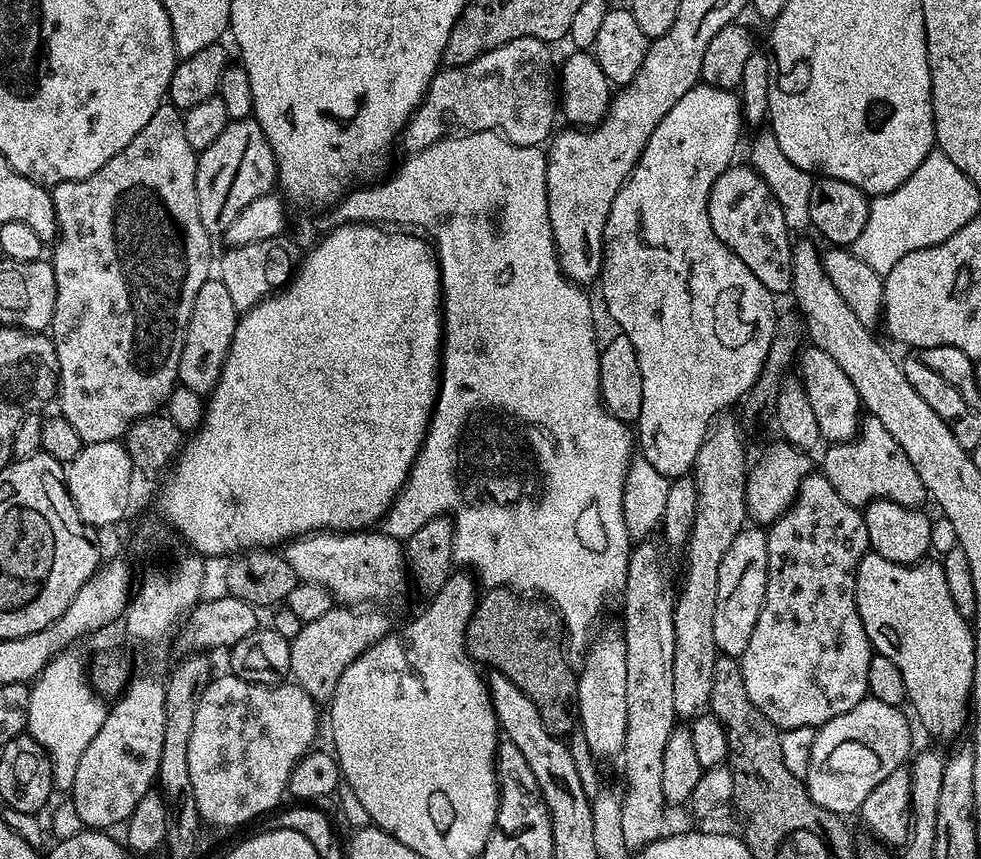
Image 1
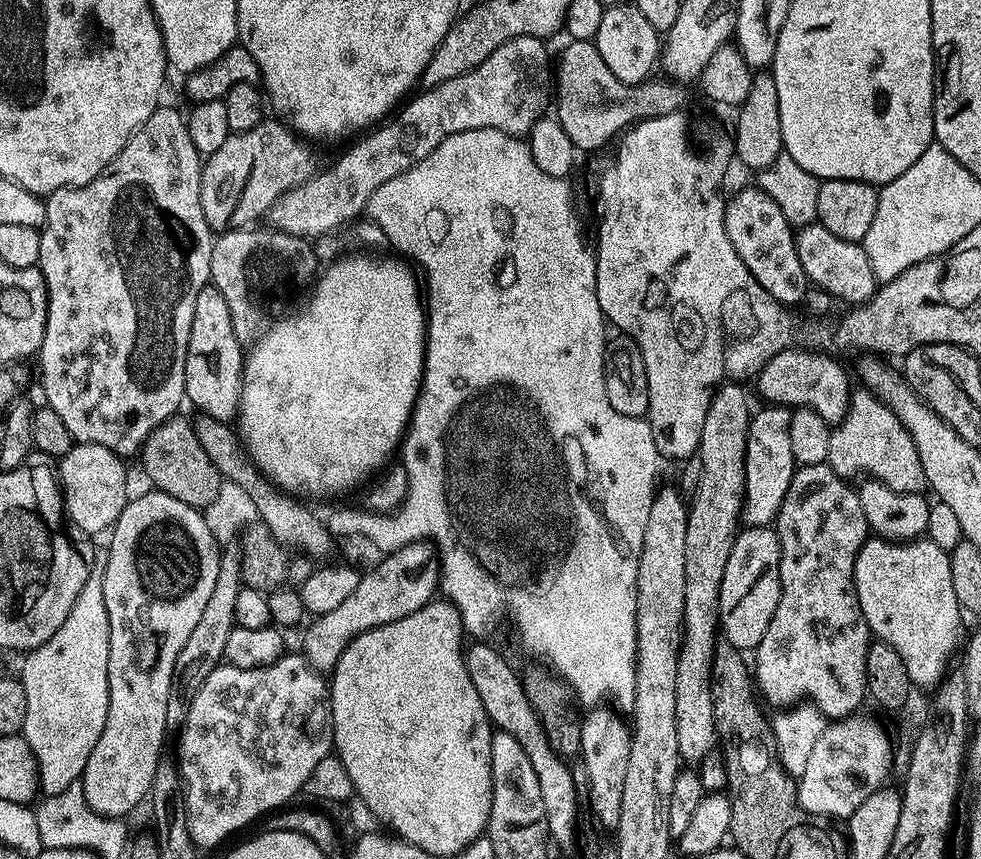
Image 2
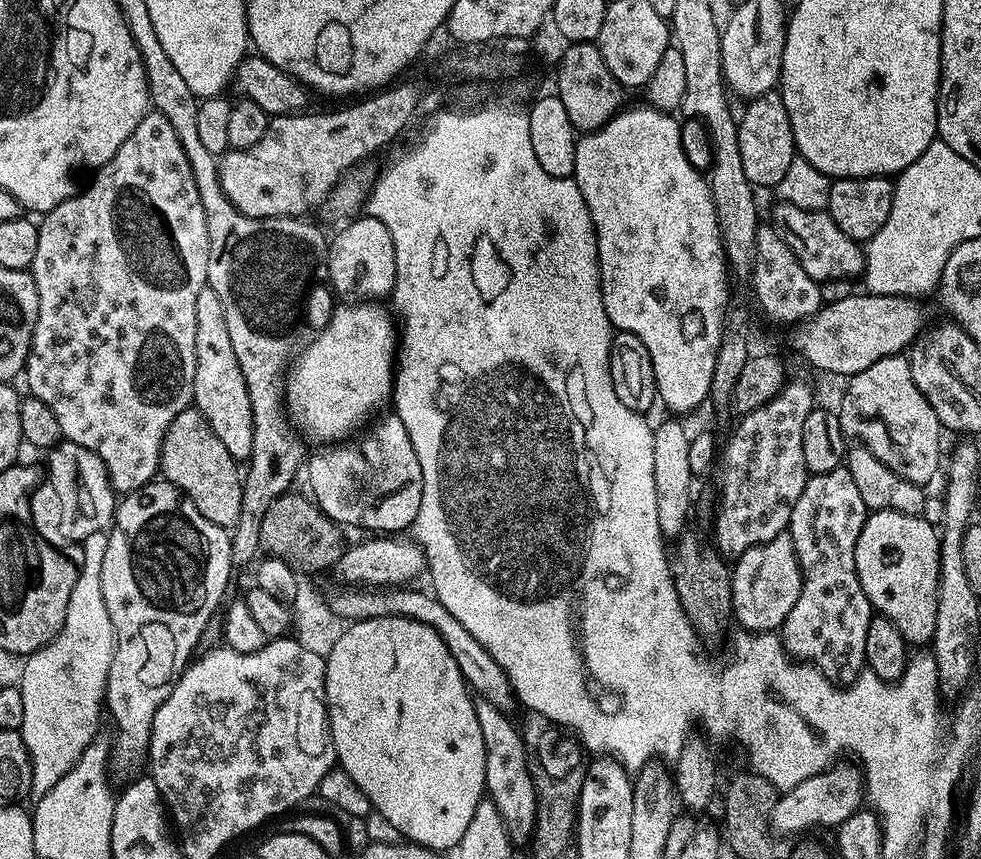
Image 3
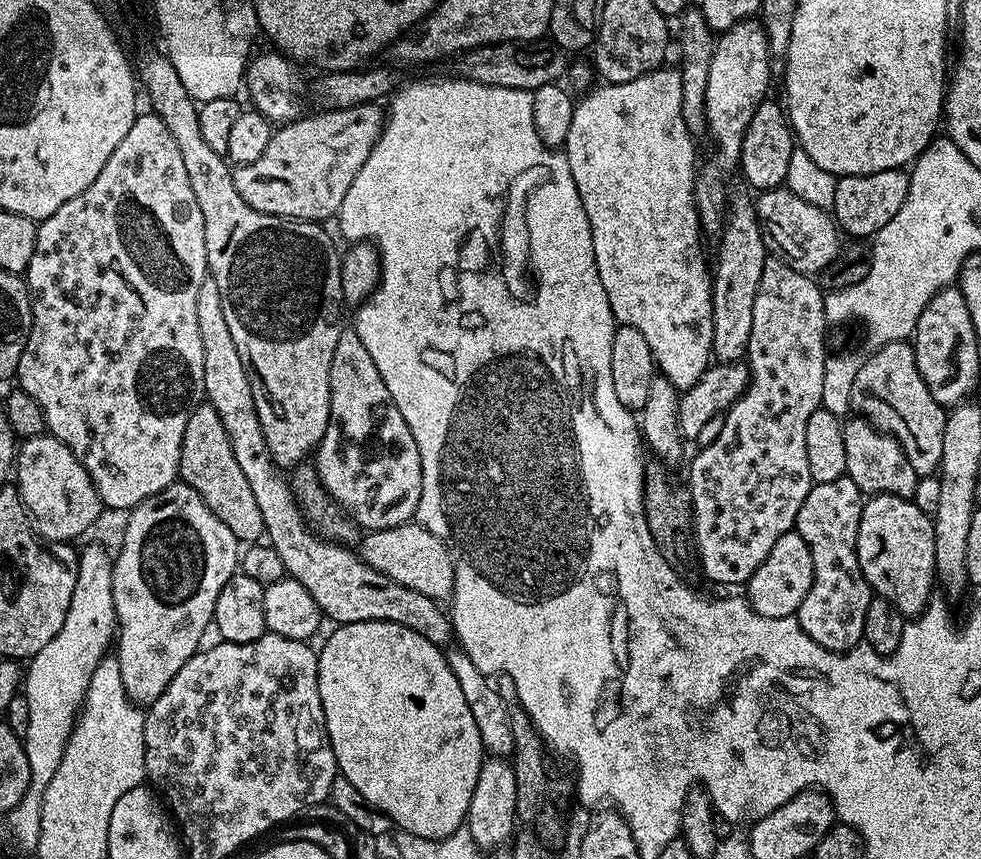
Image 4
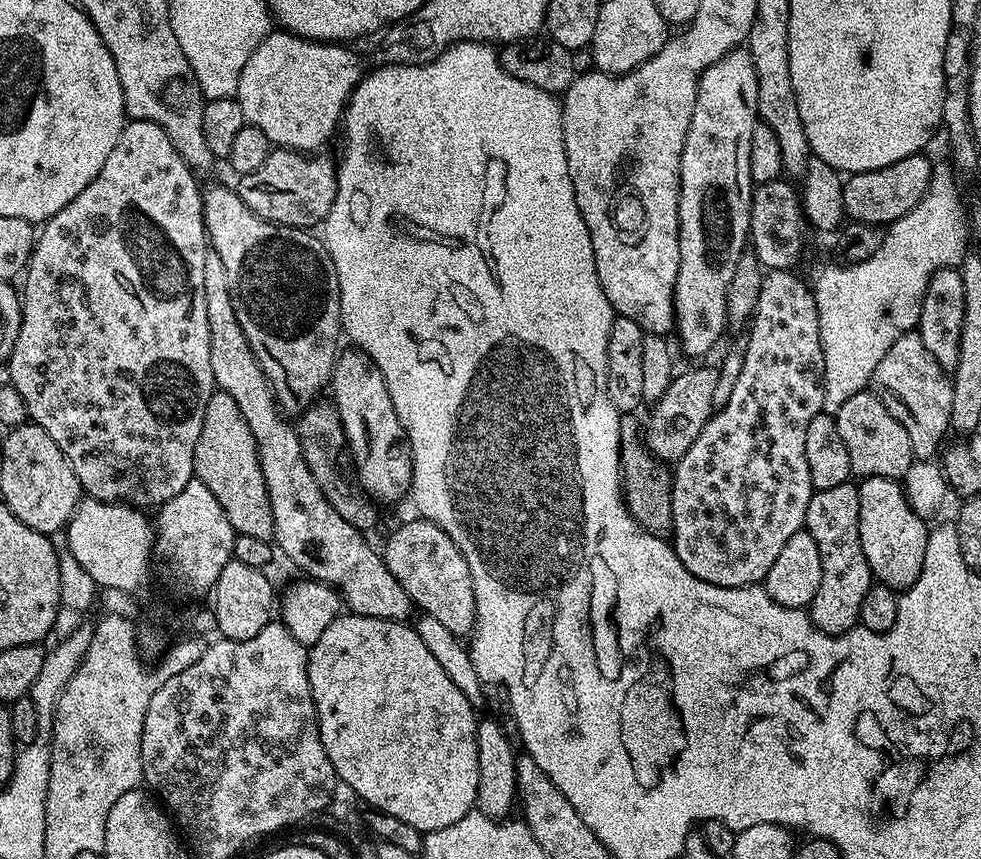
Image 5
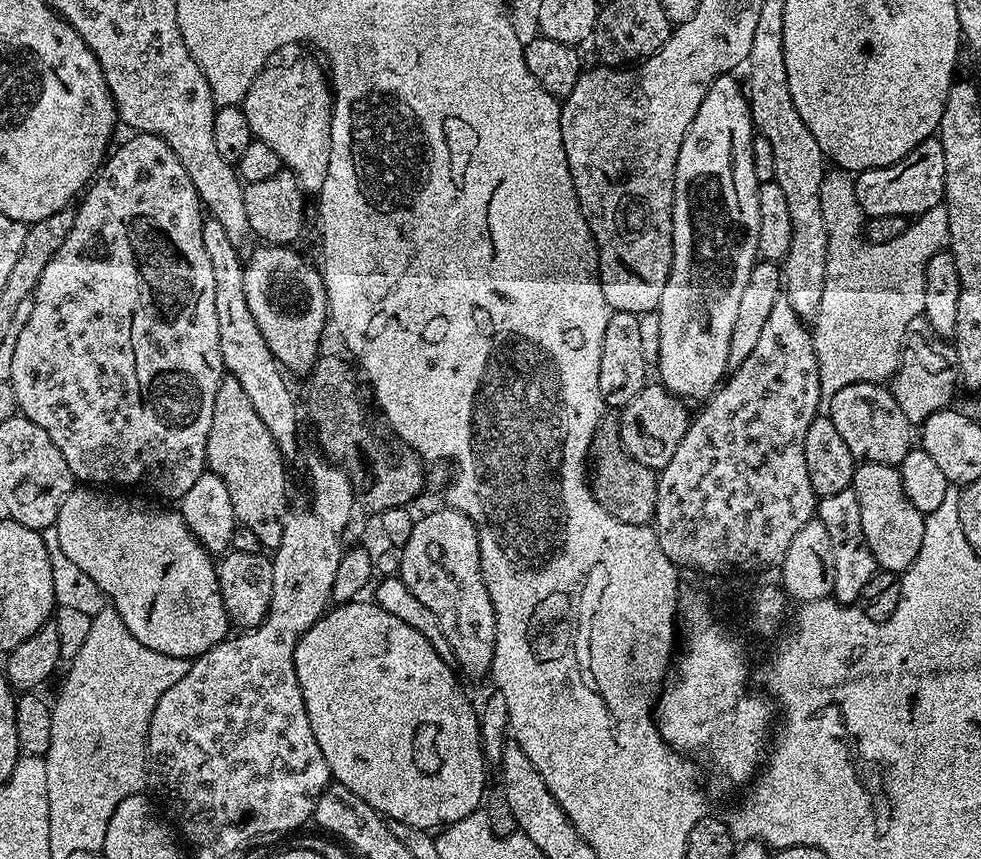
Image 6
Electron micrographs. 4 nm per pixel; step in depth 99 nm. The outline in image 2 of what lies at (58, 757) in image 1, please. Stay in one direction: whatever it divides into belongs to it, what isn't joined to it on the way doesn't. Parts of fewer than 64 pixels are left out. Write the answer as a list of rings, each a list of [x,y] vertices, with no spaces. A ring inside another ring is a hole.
[[[103,555],[91,557],[86,586],[70,606],[66,622],[58,626],[54,638],[23,657],[24,669],[18,673],[26,690],[22,735],[36,755],[44,796],[62,794],[83,777],[90,750],[94,750],[106,726],[110,622],[106,618],[106,598],[102,598],[104,562]]]

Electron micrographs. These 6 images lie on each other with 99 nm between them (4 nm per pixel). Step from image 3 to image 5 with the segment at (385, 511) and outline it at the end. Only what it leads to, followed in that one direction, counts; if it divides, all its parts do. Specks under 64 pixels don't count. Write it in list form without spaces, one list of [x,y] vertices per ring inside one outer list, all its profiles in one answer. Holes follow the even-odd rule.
[[[357,348],[344,349],[337,355],[336,364],[332,370],[330,381],[330,393],[336,406],[340,421],[343,424],[345,443],[349,455],[353,456],[358,468],[359,487],[377,503],[396,502],[403,495],[404,497],[411,491],[413,478],[413,452],[409,444],[408,435],[405,428],[401,426],[397,411],[394,410],[385,376],[375,362],[365,352]]]

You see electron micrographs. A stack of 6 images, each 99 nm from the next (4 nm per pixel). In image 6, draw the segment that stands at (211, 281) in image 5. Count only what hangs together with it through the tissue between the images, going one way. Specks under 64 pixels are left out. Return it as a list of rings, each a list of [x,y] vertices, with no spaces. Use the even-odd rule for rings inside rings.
[[[211,218],[205,219],[202,226],[202,246],[214,270],[214,311],[218,313],[218,346],[222,346],[224,371],[238,378],[258,418],[262,418],[266,430],[276,439],[278,450],[284,457],[292,458],[296,452],[296,400],[284,381],[285,373],[274,354],[270,354],[270,346],[266,346],[266,338],[262,338],[262,330],[258,330],[258,322],[254,322],[254,314],[250,314],[241,253],[230,242],[222,222]]]

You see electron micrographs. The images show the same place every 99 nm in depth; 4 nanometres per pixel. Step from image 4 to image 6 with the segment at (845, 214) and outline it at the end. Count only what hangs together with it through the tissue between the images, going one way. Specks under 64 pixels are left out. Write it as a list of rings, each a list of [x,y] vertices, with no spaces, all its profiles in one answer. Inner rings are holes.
[[[929,138],[912,151],[909,156],[881,168],[867,168],[855,177],[856,201],[865,217],[882,214],[898,214],[915,218],[926,210],[941,207],[946,190],[946,154],[938,138]]]

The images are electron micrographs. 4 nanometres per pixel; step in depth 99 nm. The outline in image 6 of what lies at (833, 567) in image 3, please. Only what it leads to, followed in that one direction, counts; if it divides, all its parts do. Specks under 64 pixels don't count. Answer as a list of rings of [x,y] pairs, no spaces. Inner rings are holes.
[[[850,487],[838,490],[838,494],[826,494],[818,500],[818,518],[822,526],[830,533],[830,542],[834,545],[834,586],[832,596],[836,603],[855,605],[860,592],[877,572],[876,559],[870,554],[866,534],[862,534],[862,506],[858,506],[858,494]]]

